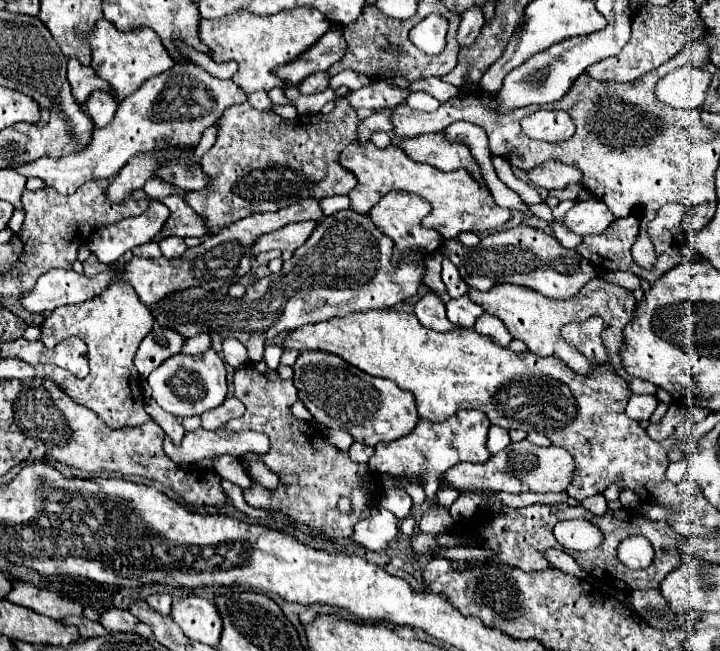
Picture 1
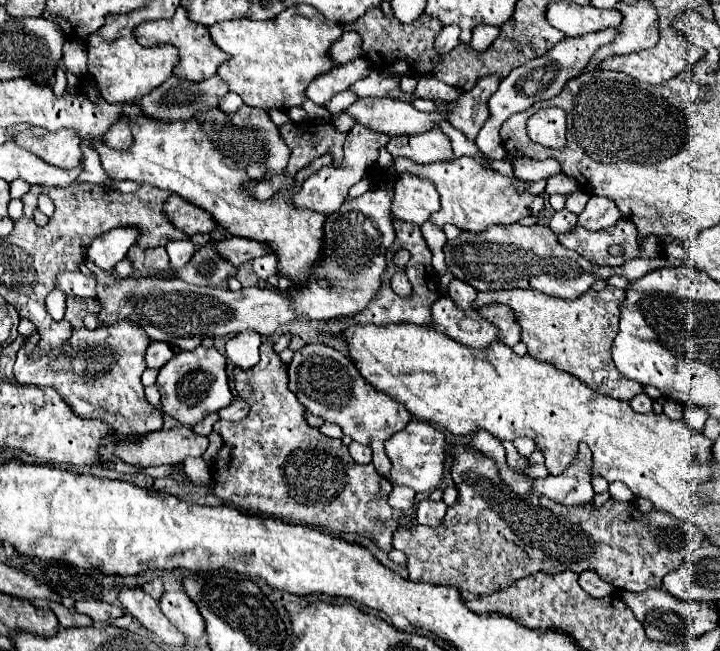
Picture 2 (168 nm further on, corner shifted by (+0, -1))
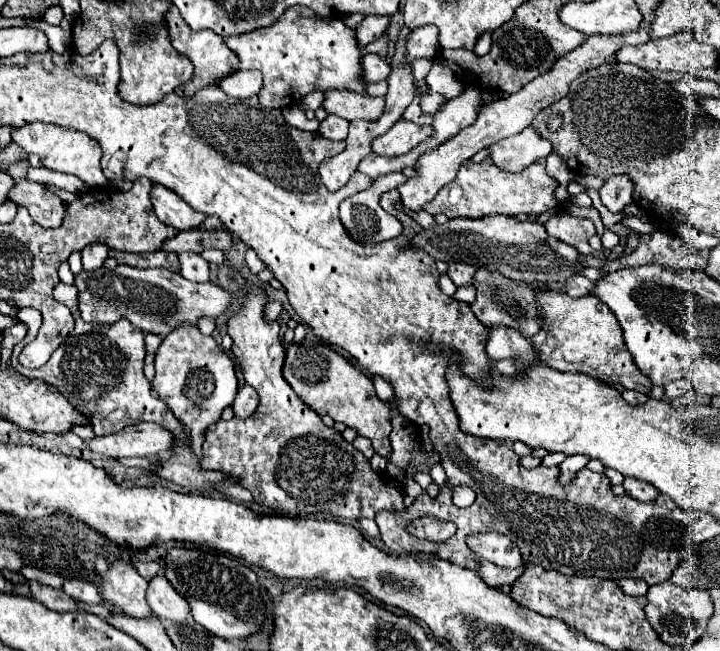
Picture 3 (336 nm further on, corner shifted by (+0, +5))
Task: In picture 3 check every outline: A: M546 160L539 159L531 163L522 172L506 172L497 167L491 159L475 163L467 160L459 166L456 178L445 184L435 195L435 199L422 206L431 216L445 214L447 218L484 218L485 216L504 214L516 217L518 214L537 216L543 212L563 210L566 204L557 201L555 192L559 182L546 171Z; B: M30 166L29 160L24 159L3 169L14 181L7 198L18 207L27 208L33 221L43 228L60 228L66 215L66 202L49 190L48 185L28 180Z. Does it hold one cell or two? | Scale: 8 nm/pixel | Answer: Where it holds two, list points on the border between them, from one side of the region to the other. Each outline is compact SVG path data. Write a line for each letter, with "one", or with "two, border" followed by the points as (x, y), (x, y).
A: one
B: one

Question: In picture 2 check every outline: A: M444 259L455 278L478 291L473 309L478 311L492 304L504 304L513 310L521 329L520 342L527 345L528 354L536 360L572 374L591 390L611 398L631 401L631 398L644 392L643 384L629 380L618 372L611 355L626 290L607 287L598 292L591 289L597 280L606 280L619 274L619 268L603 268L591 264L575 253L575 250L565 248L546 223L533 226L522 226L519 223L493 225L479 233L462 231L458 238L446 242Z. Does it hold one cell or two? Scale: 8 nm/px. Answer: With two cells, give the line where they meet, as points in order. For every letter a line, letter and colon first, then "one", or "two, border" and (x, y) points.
A: two, border (590, 289), (572, 300), (553, 297), (531, 288), (503, 288), (478, 291)

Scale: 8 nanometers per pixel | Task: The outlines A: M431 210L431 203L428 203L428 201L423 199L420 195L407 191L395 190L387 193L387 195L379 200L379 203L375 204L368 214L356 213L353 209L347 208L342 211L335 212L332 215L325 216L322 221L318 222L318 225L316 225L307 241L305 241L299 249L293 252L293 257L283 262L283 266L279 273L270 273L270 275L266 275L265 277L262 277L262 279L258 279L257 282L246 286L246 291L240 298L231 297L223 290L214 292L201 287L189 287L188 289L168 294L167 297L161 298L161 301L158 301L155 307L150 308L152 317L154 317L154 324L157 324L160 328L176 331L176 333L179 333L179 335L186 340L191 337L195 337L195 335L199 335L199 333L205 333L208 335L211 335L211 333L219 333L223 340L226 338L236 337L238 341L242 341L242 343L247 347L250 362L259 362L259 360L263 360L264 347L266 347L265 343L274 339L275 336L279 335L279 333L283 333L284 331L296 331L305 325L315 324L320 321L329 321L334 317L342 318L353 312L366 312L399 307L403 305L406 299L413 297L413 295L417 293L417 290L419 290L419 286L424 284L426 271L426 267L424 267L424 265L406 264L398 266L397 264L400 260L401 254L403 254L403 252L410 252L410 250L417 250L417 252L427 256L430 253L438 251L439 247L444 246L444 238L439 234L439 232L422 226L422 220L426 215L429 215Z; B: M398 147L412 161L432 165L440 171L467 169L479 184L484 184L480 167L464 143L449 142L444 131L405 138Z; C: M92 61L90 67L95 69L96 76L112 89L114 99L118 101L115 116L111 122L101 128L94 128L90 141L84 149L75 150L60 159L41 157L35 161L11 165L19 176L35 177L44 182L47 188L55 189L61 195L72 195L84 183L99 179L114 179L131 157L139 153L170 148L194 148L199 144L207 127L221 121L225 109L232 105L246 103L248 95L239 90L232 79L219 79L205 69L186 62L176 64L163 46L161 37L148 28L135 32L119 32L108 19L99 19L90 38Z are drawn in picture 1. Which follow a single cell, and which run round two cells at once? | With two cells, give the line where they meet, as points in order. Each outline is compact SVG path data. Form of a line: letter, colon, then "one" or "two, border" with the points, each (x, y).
A: two, border (368, 213), (373, 223), (393, 242), (390, 261), (396, 265)
B: one
C: two, border (175, 64), (165, 71), (151, 76), (118, 102)

